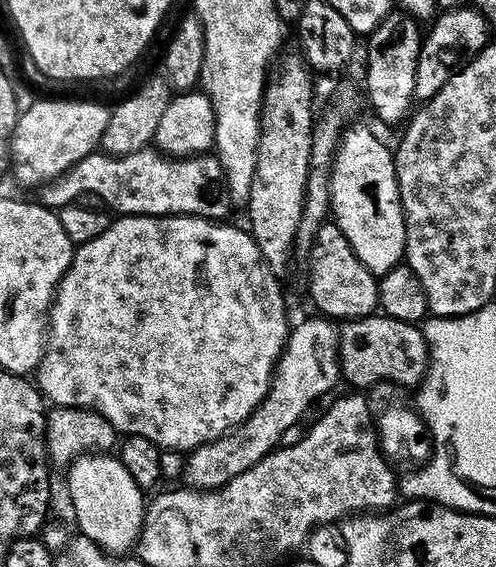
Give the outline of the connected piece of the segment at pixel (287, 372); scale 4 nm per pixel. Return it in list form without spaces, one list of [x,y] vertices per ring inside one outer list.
[[[328,319],[305,320],[292,329],[289,337],[289,347],[285,349],[277,364],[277,374],[273,378],[273,387],[269,397],[257,409],[247,423],[224,436],[222,440],[212,440],[197,448],[188,457],[185,466],[184,479],[198,490],[222,488],[227,482],[239,478],[247,470],[251,470],[259,462],[263,462],[273,452],[282,447],[285,435],[304,418],[309,407],[320,396],[325,396],[339,380],[339,368],[336,363],[325,364],[321,352],[329,352],[338,347],[339,332]]]

